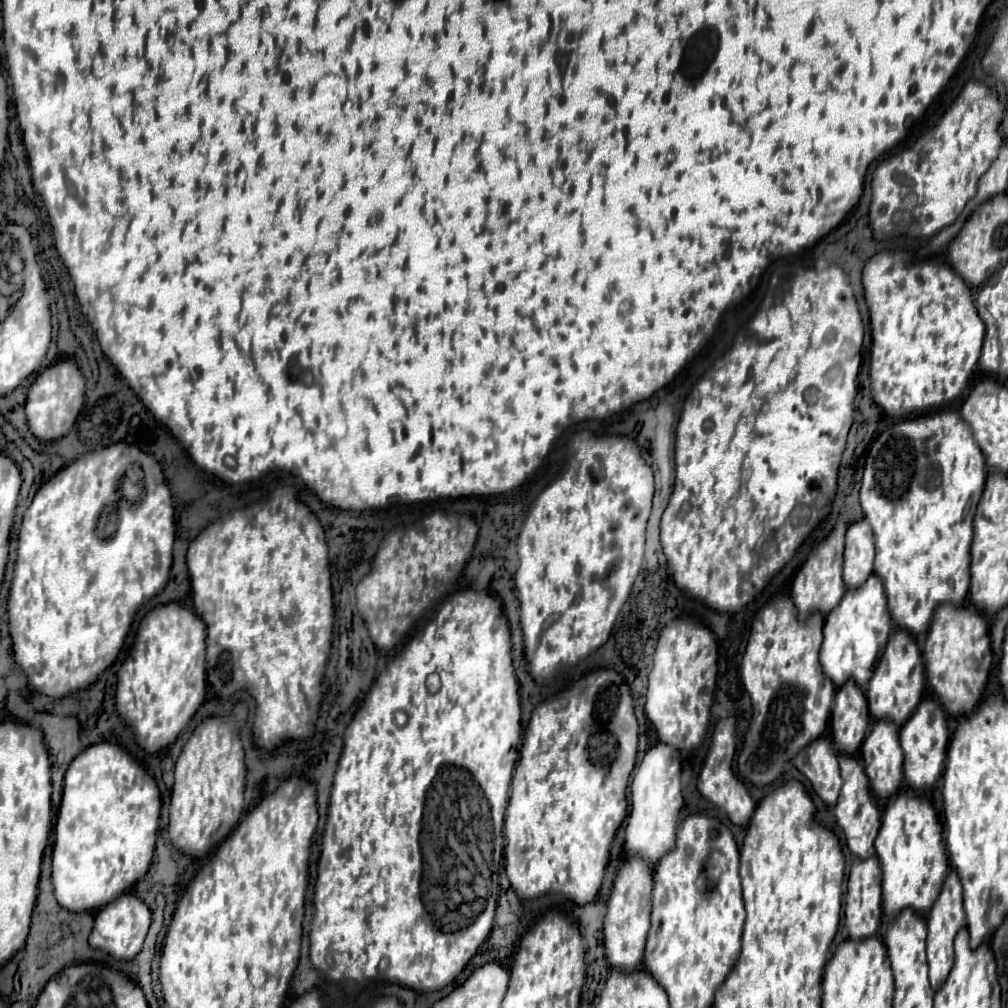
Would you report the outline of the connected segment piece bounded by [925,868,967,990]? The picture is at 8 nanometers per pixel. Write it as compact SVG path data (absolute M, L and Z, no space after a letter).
M951 868L943 880L943 888L933 904L933 908L927 914L927 962L929 962L929 980L931 986L937 990L941 982L947 978L951 966L953 966L953 940L957 930L967 926L965 922L965 910L963 910L963 888L957 878L957 872Z

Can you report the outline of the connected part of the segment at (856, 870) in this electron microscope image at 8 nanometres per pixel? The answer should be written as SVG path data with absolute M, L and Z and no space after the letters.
M877 856L869 860L855 860L849 872L847 882L847 898L845 898L845 926L849 928L849 936L853 940L875 936L881 926L883 916L883 878L881 878L881 862Z

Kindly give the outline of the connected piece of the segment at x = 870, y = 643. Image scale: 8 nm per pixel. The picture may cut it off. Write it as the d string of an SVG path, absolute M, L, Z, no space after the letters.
M871 574L859 588L849 588L841 602L825 616L821 644L821 666L825 674L837 688L843 686L849 678L853 678L859 686L867 684L879 654L885 650L891 630L893 620L889 618L883 582Z

